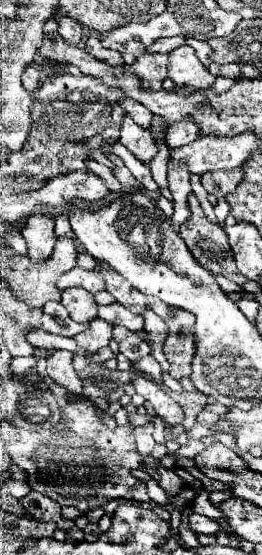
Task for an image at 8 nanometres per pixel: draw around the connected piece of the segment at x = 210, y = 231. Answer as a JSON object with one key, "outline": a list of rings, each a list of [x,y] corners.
{"outline":[[[194,192],[188,196],[188,200],[190,200],[192,218],[178,230],[182,240],[186,242],[186,246],[194,254],[194,258],[206,270],[210,270],[212,274],[222,274],[228,280],[242,286],[246,282],[246,278],[236,268],[236,262],[234,262],[234,256],[232,256],[224,230],[218,224],[208,220],[208,216],[200,208],[200,202]]]}

